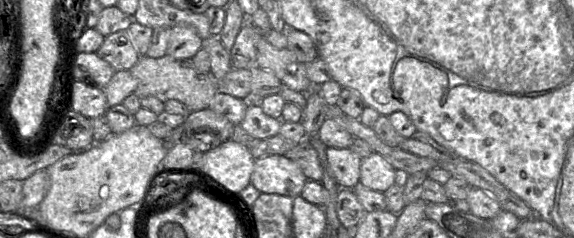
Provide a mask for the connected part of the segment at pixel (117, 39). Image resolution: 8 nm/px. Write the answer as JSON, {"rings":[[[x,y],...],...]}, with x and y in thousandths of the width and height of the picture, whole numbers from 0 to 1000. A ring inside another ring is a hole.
{"rings":[[[223,126],[204,130],[185,151],[167,223],[200,298],[226,294],[244,244]]]}

